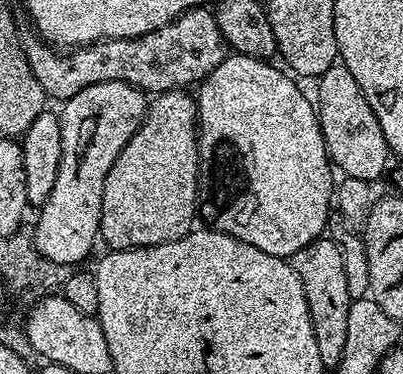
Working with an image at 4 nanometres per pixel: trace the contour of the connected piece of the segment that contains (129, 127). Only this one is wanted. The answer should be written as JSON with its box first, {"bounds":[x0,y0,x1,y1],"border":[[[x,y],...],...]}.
{"bounds":[32,81,148,266],"border":[[[105,81],[104,83],[92,83],[92,87],[84,87],[84,91],[80,91],[76,95],[65,98],[63,109],[60,109],[60,139],[62,146],[60,147],[60,171],[56,171],[56,183],[52,187],[52,195],[48,195],[48,199],[37,210],[38,226],[32,229],[32,238],[34,245],[42,256],[46,256],[52,263],[60,265],[77,266],[77,261],[82,261],[94,249],[94,240],[97,242],[100,237],[102,228],[102,196],[104,195],[104,179],[108,179],[108,171],[112,171],[112,163],[116,163],[116,159],[120,155],[120,151],[124,151],[124,147],[132,139],[132,135],[137,133],[138,128],[142,126],[142,120],[146,118],[148,108],[148,97],[143,90],[137,89],[134,85],[129,85],[123,81]]]}

